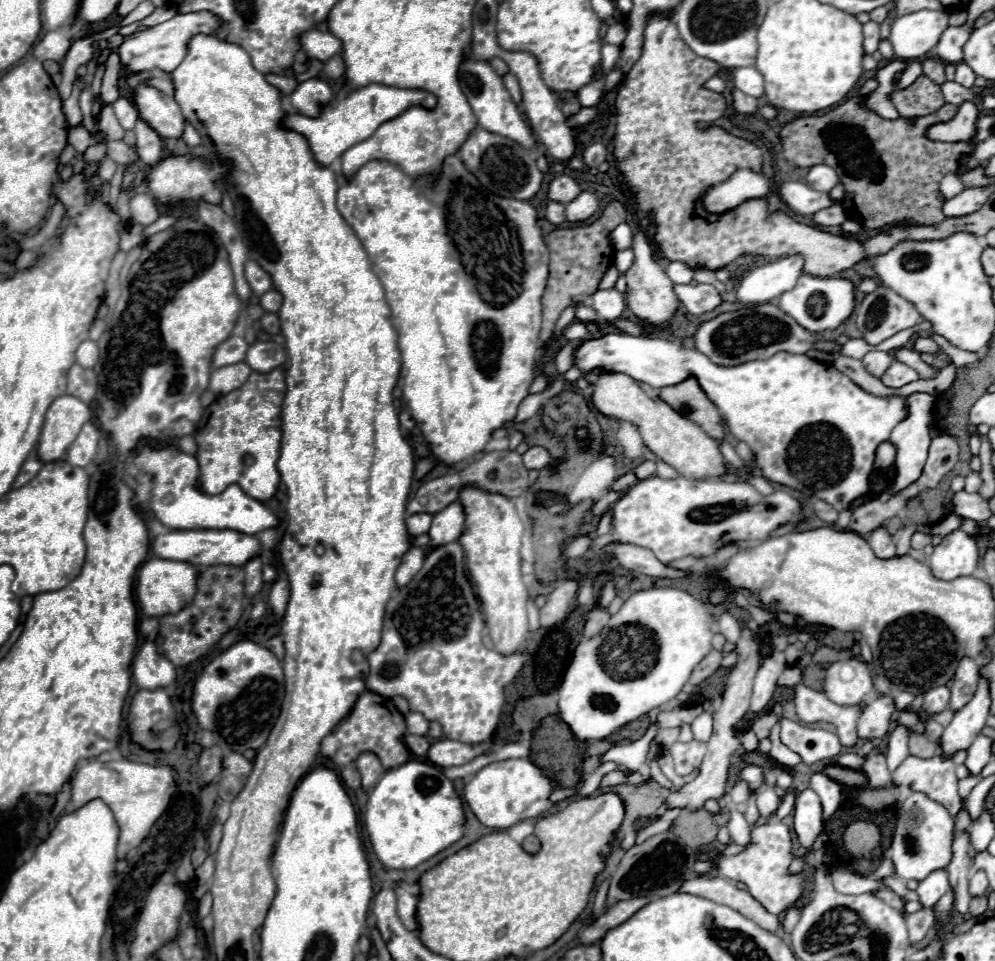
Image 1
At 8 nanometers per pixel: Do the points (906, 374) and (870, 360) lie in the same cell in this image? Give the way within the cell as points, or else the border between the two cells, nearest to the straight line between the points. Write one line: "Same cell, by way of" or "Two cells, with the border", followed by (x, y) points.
Two cells, with the border (881, 378), (884, 376), (884, 373), (886, 373), (886, 371), (892, 366), (892, 363), (895, 360)

